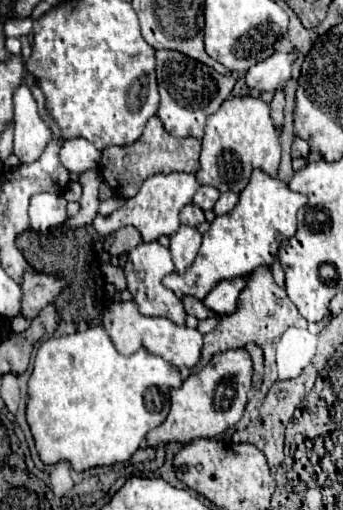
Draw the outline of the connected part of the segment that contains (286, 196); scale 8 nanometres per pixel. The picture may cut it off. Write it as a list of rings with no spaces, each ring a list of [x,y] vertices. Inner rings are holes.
[[[253,170],[249,184],[239,196],[237,206],[211,222],[211,232],[203,234],[201,250],[195,262],[185,272],[171,272],[163,284],[177,294],[177,298],[195,296],[203,300],[221,280],[249,276],[259,266],[271,266],[279,246],[289,242],[297,230],[297,210],[305,206],[307,196],[293,192],[287,182],[271,178],[263,170]]]

